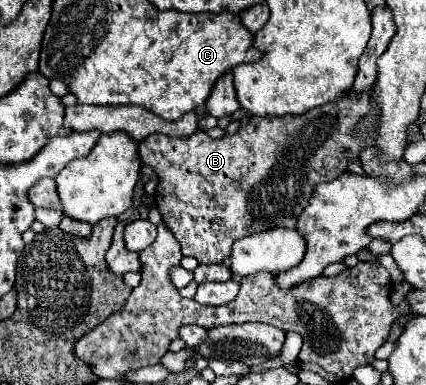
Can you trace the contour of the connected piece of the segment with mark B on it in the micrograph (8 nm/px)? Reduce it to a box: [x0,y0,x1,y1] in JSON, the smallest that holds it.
[139,90,379,264]

